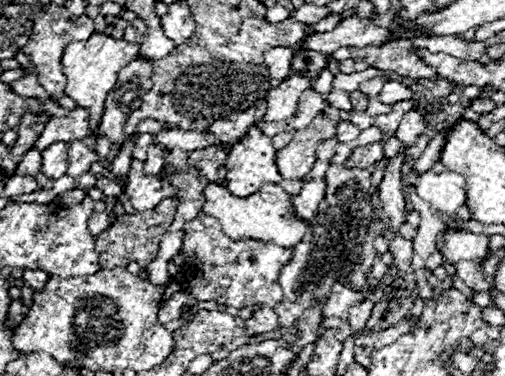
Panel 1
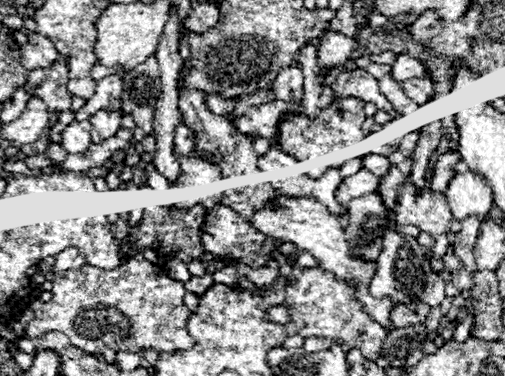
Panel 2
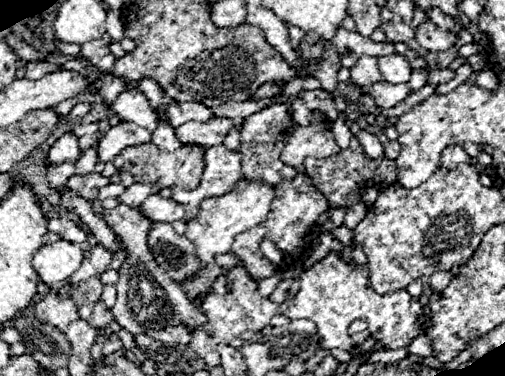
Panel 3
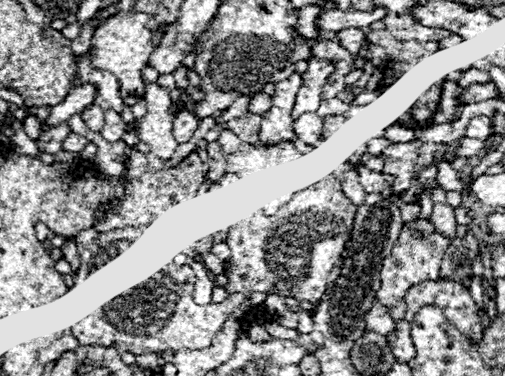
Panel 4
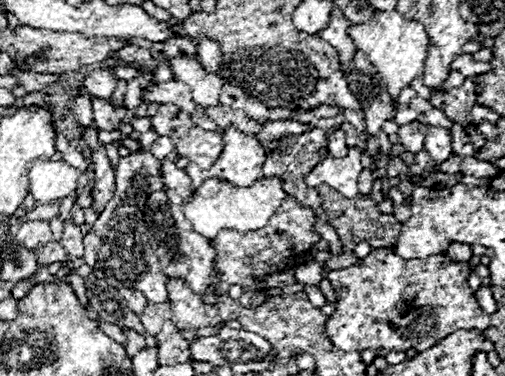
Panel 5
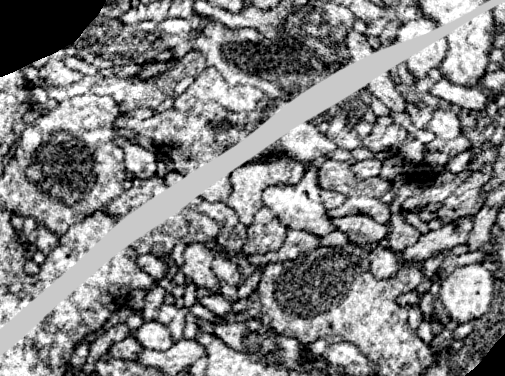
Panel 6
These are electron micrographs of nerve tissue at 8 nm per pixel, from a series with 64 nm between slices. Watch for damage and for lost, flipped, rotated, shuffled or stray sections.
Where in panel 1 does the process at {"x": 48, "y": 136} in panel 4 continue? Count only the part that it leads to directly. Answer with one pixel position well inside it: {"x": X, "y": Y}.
{"x": 30, "y": 164}

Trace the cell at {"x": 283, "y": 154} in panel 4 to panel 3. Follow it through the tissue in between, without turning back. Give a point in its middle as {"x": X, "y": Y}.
{"x": 220, "y": 220}

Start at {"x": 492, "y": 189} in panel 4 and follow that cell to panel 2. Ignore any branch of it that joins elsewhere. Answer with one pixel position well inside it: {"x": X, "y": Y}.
{"x": 468, "y": 194}

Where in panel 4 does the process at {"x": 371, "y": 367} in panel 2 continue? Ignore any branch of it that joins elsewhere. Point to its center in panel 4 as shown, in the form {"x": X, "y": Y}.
{"x": 401, "y": 375}

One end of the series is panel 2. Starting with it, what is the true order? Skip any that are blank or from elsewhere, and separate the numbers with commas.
2, 3, 5, 1, 6, 4

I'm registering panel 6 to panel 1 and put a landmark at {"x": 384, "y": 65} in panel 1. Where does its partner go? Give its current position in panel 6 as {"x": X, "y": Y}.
{"x": 462, "y": 189}

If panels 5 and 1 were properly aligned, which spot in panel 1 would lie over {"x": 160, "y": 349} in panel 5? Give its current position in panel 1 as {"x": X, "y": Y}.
{"x": 337, "y": 360}

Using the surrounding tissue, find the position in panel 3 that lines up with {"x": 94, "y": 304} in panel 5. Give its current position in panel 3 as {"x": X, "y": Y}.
{"x": 146, "y": 358}

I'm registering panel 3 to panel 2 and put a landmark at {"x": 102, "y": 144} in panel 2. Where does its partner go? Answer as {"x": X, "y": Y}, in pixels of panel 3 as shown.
{"x": 375, "y": 85}

